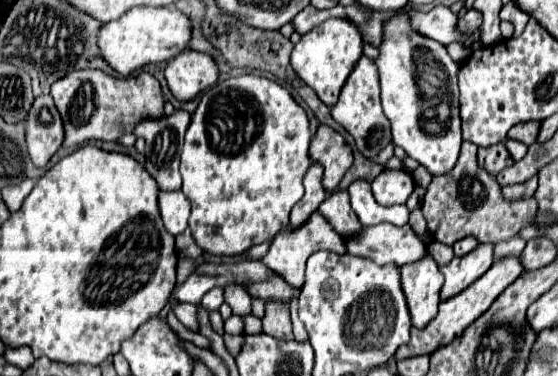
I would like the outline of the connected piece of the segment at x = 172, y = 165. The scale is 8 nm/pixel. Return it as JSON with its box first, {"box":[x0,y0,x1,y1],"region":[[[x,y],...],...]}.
{"box":[133,110,189,190],"region":[[[183,110],[173,112],[169,118],[161,120],[145,120],[139,122],[133,130],[137,138],[147,142],[145,146],[145,170],[155,178],[159,190],[181,190],[181,174],[179,174],[179,150],[183,150],[183,136],[189,126],[189,114]]]}

